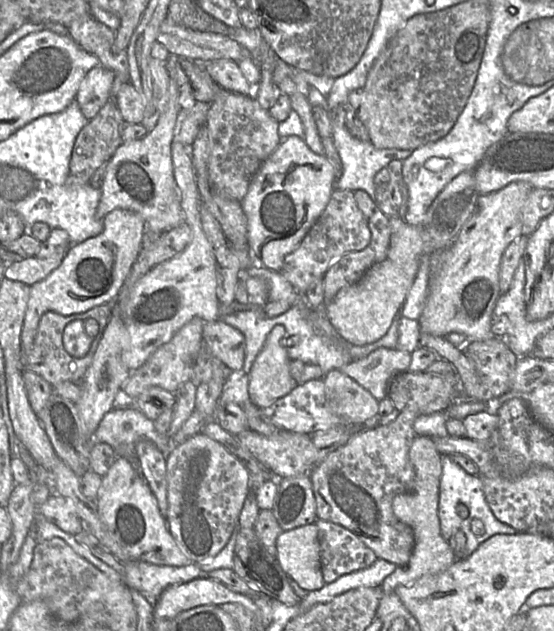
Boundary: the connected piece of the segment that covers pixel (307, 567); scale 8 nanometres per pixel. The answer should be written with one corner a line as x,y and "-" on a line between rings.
315,523
282,531
276,539
276,558
283,571
310,592
324,584

